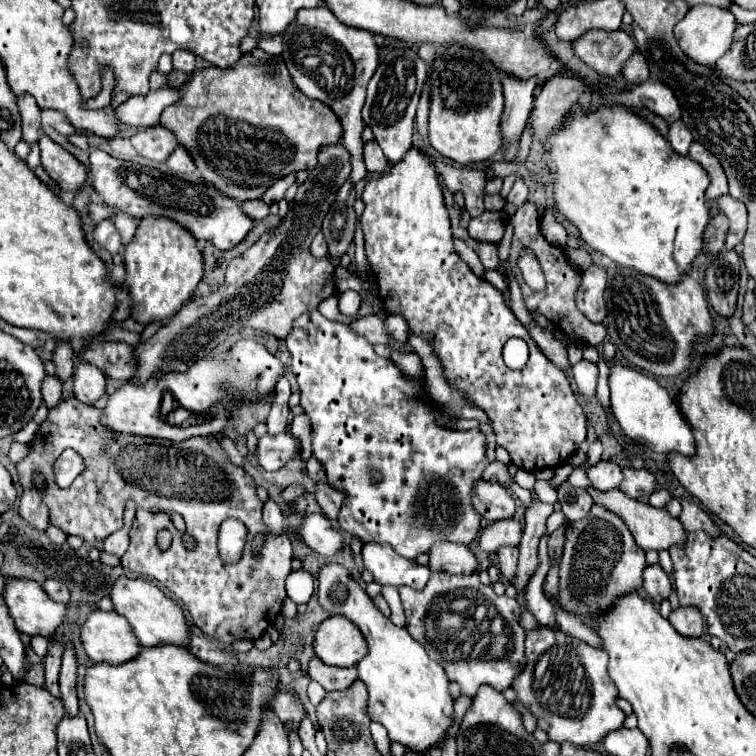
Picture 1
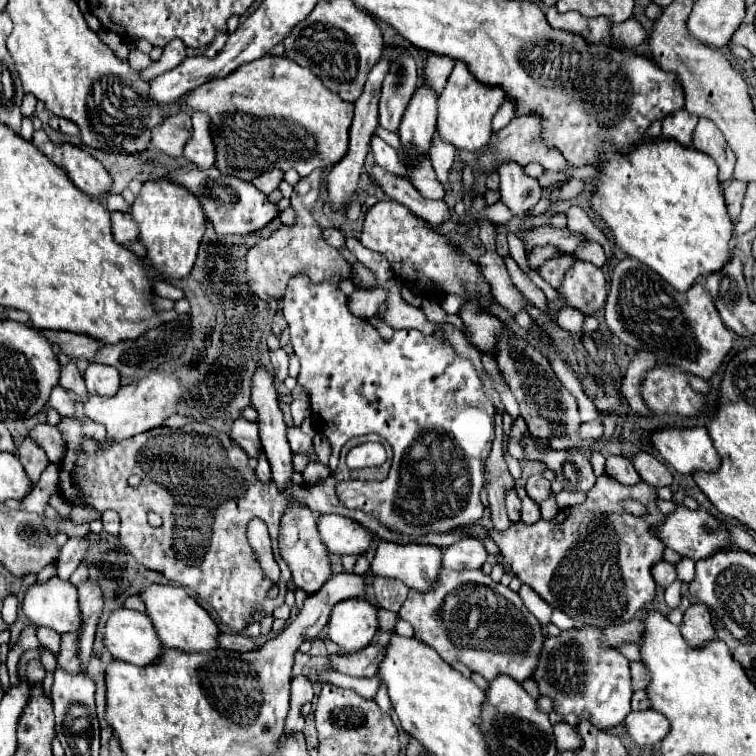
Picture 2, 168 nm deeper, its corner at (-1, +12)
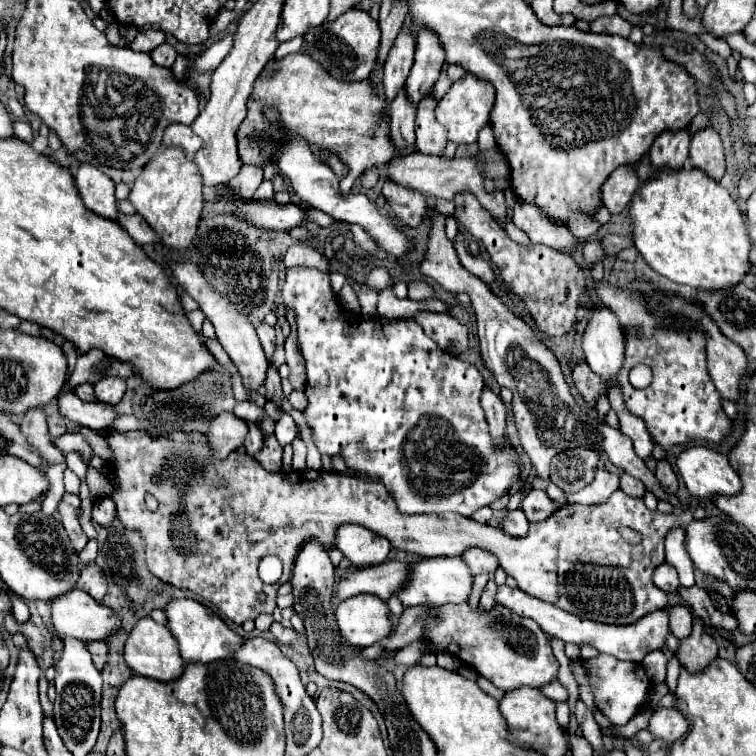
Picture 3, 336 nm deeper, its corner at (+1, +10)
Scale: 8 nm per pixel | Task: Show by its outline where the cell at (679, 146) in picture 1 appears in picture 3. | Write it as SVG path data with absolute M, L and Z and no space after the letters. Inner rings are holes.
M666 130L656 138L656 142L650 148L650 160L654 168L662 166L674 166L682 168L688 158L688 146L690 146L690 132L684 130Z

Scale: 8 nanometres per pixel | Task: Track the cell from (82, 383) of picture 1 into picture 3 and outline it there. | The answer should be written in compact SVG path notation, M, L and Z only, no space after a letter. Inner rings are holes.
M102 378L100 382L94 384L94 390L100 402L118 404L126 392L126 382L122 378Z

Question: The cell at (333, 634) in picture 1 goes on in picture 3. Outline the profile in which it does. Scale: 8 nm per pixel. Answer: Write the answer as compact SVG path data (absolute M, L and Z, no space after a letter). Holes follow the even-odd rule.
M358 594L334 610L338 630L352 646L372 646L392 632L392 618L386 602L372 594Z

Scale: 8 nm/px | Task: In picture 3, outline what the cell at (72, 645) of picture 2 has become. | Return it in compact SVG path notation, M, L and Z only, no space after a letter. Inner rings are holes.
M88 642L86 648L88 648L88 652L92 654L94 666L96 666L98 670L102 670L104 664L106 664L106 654L108 654L108 646L106 646L106 642Z

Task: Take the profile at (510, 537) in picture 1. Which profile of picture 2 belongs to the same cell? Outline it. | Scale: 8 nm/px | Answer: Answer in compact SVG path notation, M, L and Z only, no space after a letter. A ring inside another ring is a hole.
M524 496L524 500L522 500L522 522L534 524L538 520L540 520L540 506L530 496Z

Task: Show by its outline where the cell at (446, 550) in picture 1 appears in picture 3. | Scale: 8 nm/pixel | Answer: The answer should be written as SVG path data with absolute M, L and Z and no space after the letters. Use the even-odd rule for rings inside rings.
M468 548L462 554L464 562L468 564L472 574L484 574L484 572L494 572L498 566L498 558L492 556L492 552L484 552L480 548Z

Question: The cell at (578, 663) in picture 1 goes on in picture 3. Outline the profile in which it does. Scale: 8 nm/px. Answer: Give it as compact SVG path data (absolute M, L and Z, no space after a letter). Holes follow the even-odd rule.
M600 654L596 658L576 658L576 664L582 668L584 678L594 694L594 704L596 708L616 726L626 724L638 710L640 706L646 704L646 694L650 690L650 678L646 676L642 664L636 662L624 662L624 660L616 660L612 656Z

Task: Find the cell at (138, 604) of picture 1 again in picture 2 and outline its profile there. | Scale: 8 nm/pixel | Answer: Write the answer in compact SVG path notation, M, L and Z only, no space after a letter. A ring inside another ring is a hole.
M156 584L142 592L142 600L146 602L146 614L154 622L158 638L166 648L174 648L180 652L210 652L218 648L220 630L216 622L192 596L186 594L184 588Z

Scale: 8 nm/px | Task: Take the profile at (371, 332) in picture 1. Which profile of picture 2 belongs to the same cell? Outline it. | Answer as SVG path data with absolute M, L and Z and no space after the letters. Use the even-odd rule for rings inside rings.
M392 280L392 284L388 282L388 290L390 290L388 312L386 312L384 320L390 328L394 328L394 330L414 328L414 330L420 330L422 334L434 334L436 332L438 326L426 320L426 314L422 312L422 308L414 308L400 298L398 282L394 282L394 280Z

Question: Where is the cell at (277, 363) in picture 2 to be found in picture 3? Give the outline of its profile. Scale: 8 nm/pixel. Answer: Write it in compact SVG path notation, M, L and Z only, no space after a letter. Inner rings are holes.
M260 322L256 326L256 332L258 332L258 338L262 342L262 348L264 348L266 356L272 360L274 350L276 350L276 332L274 332L274 328L268 326L268 324L264 324L264 322Z

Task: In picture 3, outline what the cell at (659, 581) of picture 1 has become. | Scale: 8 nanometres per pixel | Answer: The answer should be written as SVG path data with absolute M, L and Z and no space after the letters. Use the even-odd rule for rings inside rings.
M660 564L656 570L654 570L654 584L658 588L662 588L664 592L676 592L676 588L680 586L678 582L678 574L676 574L676 568L670 566L670 564Z

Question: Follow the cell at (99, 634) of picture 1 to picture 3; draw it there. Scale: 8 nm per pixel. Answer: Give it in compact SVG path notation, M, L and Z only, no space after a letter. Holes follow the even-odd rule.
M142 618L132 628L132 632L128 636L128 642L124 644L124 652L122 654L124 654L126 664L136 674L142 674L142 676L148 676L148 678L156 678L156 680L178 678L182 668L184 668L184 660L180 658L180 652L178 652L176 640L172 638L172 632L164 624L154 622L152 618Z

